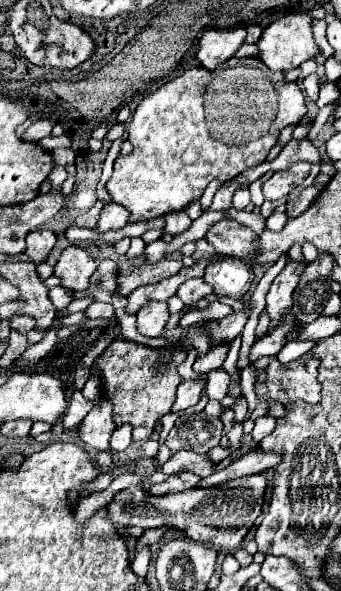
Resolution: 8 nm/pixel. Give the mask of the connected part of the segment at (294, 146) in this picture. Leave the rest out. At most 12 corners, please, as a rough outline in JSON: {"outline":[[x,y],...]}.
{"outline":[[292,139],[274,161],[264,161],[220,184],[253,182],[268,171],[280,171],[294,161],[322,163],[308,139]]}

